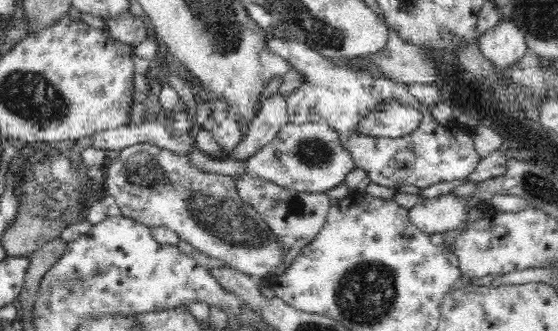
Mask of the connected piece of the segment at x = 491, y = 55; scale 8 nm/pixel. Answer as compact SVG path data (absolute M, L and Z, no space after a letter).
M501 20L487 30L479 37L478 44L485 58L501 71L511 68L529 52L524 34L510 20Z

